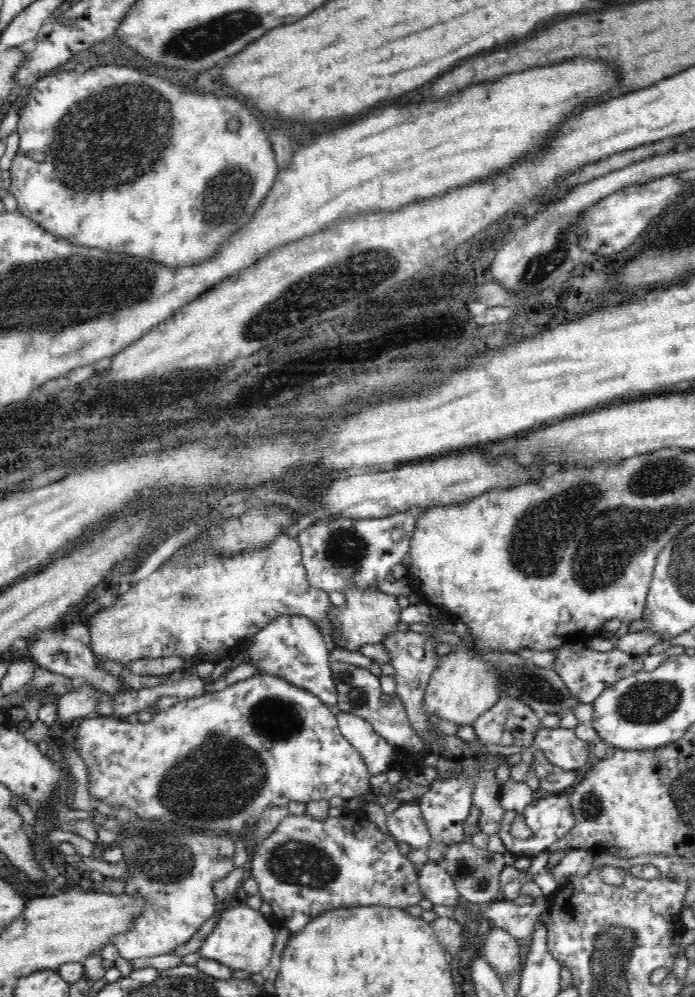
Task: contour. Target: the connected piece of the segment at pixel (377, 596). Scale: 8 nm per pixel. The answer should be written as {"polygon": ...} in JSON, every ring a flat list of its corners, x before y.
{"polygon":[[348,586,344,594,346,604,334,605,330,610,332,621,336,623,336,637,340,637,340,647,354,652,364,645,381,644,388,633,398,631,402,627,399,620,400,608,395,603,394,596,380,591,378,586,370,588,368,592]]}

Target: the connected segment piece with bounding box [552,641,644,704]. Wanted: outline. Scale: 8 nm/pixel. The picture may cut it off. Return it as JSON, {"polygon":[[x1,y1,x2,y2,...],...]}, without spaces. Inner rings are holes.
{"polygon":[[576,641,574,645,558,646,555,653,555,663,552,668,560,675,560,678,566,683,571,695,579,702,592,704,595,698,602,694,606,687,614,684,621,678,626,678,642,672,642,656,632,656,630,653,624,653,615,647,608,652,596,652,586,647,585,641]]}

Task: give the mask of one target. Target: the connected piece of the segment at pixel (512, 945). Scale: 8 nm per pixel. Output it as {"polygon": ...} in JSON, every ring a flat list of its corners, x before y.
{"polygon":[[492,926,487,932,487,941,481,955,502,981,511,976,518,968,518,964,522,964,522,957,518,957,520,954,522,954,520,943,507,930]]}

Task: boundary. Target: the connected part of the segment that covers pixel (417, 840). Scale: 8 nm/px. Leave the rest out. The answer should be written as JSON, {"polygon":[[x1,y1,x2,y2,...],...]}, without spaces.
{"polygon":[[416,801,403,802,387,815,386,824,396,841,405,842,411,848,425,849,432,844,426,819]]}

